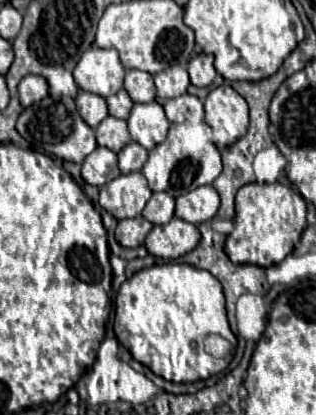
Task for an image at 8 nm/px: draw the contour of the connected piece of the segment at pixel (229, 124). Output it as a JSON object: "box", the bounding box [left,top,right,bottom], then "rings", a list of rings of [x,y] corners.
{"box":[205,84,249,148],"rings":[[[227,84],[213,88],[205,98],[205,122],[215,130],[213,140],[219,148],[233,144],[249,126],[245,98]]]}

